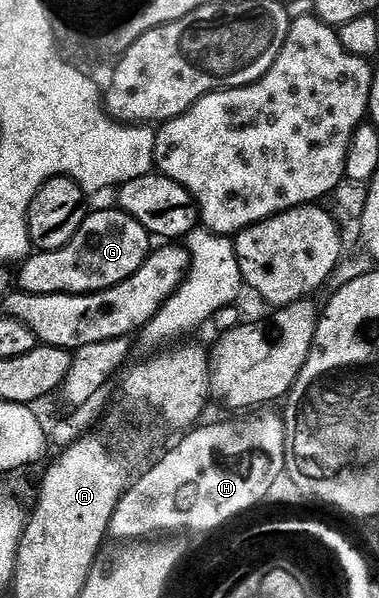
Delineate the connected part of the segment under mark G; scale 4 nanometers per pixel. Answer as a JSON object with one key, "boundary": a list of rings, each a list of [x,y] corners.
{"boundary":[[[118,207],[91,212],[63,248],[52,252],[36,251],[18,265],[18,287],[34,296],[87,296],[90,292],[109,290],[141,270],[149,255],[147,240],[149,233],[145,226]]]}

